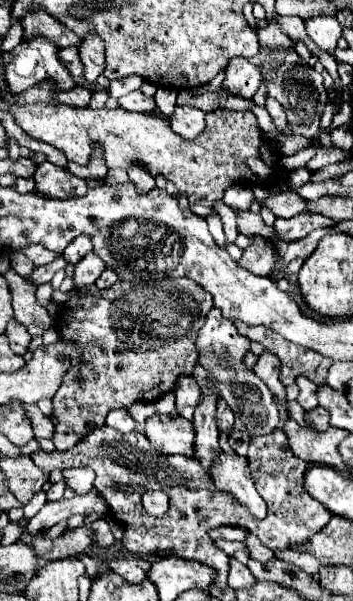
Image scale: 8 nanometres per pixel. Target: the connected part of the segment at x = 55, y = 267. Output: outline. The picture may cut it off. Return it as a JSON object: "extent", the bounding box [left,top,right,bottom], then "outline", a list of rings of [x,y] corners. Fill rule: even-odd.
{"extent":[30,256,66,286],"outline":[[[58,256],[54,262],[50,262],[46,266],[35,267],[34,273],[30,277],[30,282],[36,284],[36,286],[46,284],[62,268],[66,268],[66,260],[62,256]]]}

